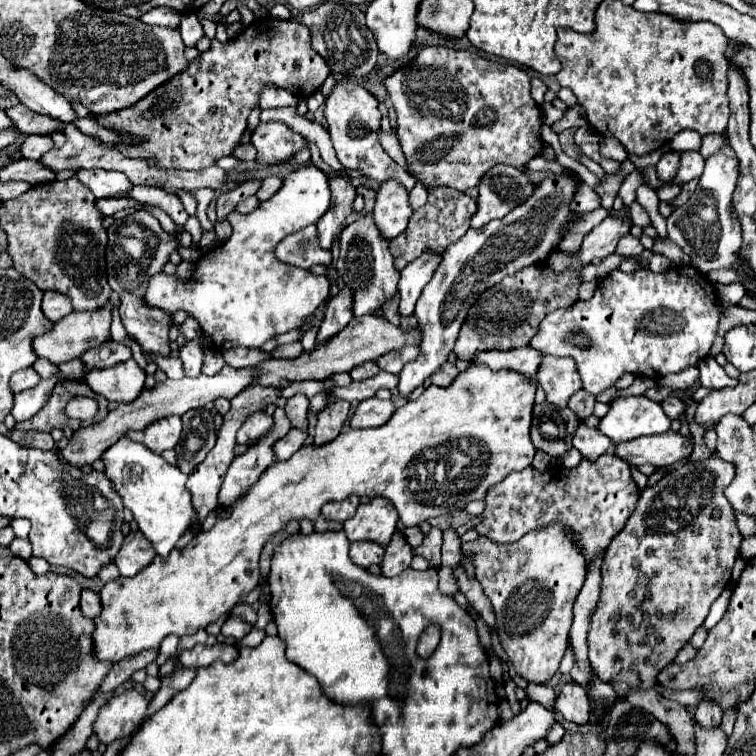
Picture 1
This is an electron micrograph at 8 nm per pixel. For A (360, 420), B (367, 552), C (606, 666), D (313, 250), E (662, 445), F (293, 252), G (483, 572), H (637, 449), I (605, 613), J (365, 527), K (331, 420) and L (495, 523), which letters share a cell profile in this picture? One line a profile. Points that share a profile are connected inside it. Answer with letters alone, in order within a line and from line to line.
A
B
C I
D F
E H
G
J
K
L

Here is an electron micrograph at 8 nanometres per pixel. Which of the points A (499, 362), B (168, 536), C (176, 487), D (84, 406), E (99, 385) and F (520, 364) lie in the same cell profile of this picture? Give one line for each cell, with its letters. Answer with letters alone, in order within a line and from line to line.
A F
B C
D
E

